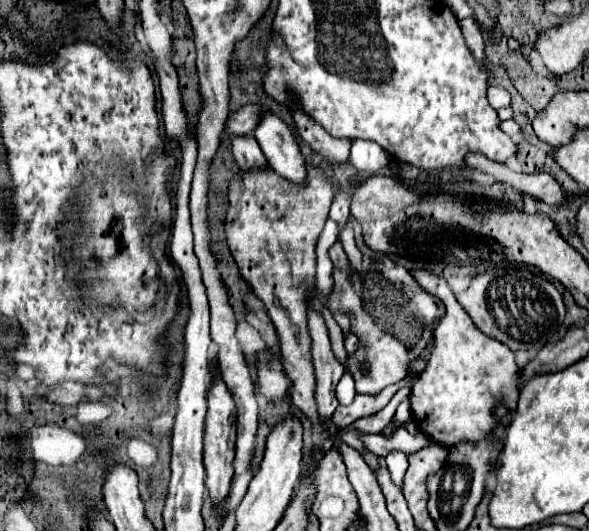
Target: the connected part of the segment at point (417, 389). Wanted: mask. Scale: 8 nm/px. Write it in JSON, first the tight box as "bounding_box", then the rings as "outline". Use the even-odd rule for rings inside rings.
{"bounding_box":[410,268,518,446],"outline":[[[414,268],[410,270],[414,280],[430,294],[442,300],[446,314],[434,330],[434,348],[426,370],[420,374],[418,382],[412,386],[410,404],[414,412],[414,422],[440,446],[454,446],[462,440],[478,442],[486,438],[494,428],[492,408],[496,398],[502,394],[510,410],[518,402],[518,372],[514,354],[502,342],[482,334],[464,308],[456,302],[446,280],[430,270]]]}

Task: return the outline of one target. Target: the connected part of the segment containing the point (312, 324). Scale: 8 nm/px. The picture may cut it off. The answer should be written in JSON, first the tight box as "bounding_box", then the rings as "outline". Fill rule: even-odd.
{"bounding_box":[308,312,344,418],"outline":[[[314,312],[308,314],[308,328],[310,328],[310,336],[312,336],[312,358],[314,358],[316,378],[318,378],[318,384],[316,384],[318,412],[324,418],[330,418],[338,406],[334,388],[344,374],[344,366],[340,366],[340,362],[334,358],[326,324],[318,314],[314,314]]]}

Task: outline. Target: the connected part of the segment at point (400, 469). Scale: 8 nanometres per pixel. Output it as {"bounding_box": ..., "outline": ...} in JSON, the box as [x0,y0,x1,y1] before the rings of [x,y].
{"bounding_box":[386,450,408,488],"outline":[[[392,450],[386,456],[386,464],[388,464],[388,470],[390,470],[390,476],[392,476],[394,484],[402,488],[402,478],[404,478],[404,472],[408,468],[408,456],[400,450]]]}

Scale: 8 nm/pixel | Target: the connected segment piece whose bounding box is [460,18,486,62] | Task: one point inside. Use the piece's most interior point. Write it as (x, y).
(472, 35)

